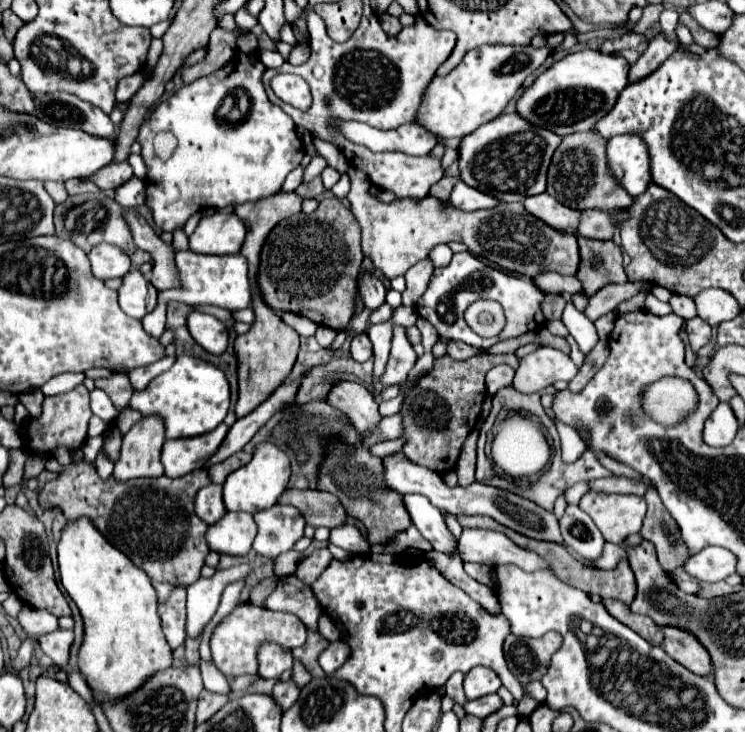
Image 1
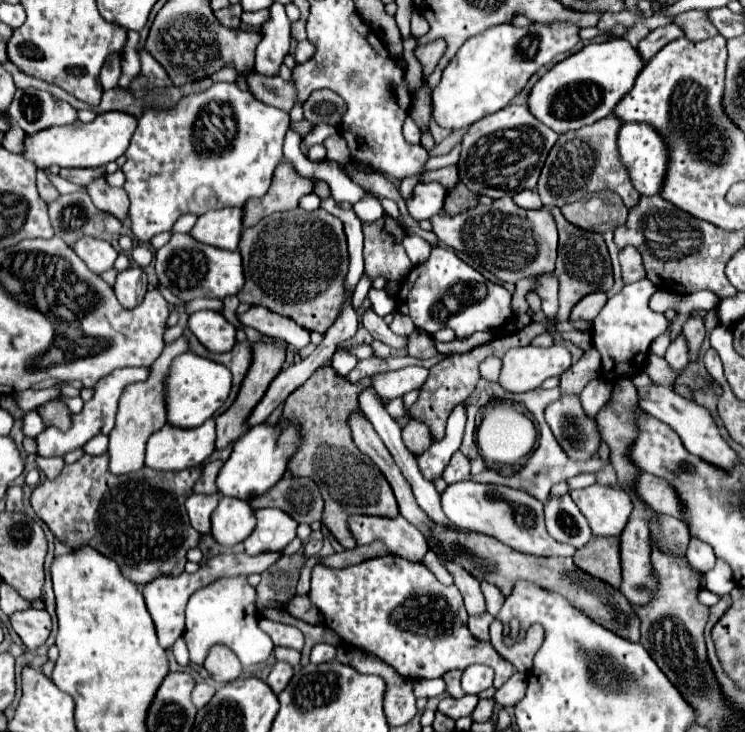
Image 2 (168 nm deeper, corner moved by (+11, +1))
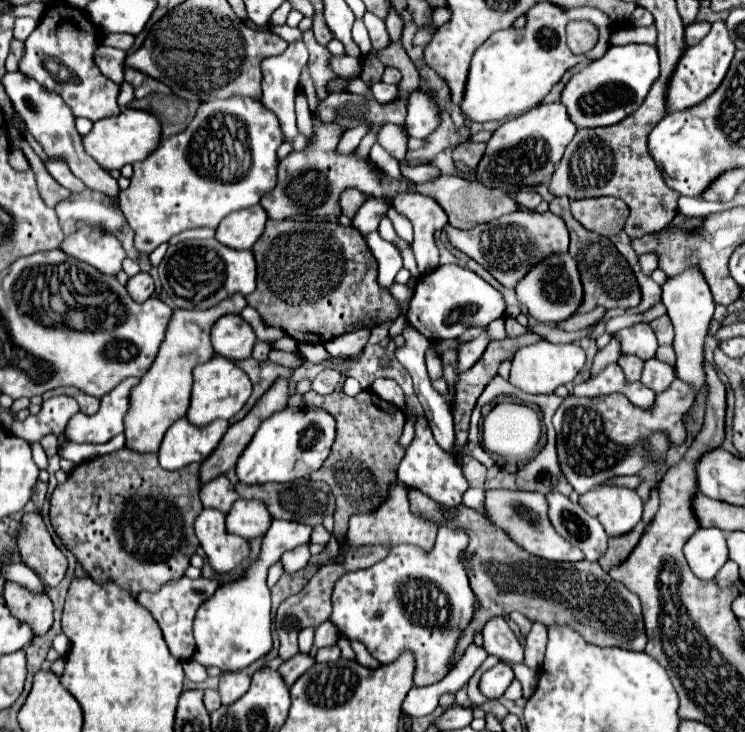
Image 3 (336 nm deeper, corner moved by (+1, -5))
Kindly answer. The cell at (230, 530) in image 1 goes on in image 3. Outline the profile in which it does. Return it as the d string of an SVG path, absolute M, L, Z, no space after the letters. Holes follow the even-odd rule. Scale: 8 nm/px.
M239 498L227 514L227 530L231 534L253 540L263 536L271 524L271 514L261 500L243 500Z

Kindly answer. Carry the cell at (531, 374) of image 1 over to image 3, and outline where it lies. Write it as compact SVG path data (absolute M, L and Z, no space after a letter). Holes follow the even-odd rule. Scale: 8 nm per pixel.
M539 340L531 346L523 346L513 356L511 376L509 382L523 392L529 394L551 394L557 386L569 384L583 368L585 364L585 352L577 344L551 344L547 340Z

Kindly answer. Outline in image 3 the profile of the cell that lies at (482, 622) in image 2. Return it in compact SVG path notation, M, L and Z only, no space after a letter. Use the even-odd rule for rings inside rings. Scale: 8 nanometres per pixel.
M515 664L511 666L513 672L515 672L515 678L521 680L523 684L523 698L529 700L529 696L535 692L537 688L537 682L539 682L539 672L537 670L529 670L525 664Z

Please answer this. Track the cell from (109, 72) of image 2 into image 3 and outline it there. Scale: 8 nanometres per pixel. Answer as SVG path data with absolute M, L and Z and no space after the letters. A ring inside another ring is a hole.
M101 46L99 50L95 50L95 64L103 72L103 76L113 80L115 84L123 84L123 72L125 72L123 62L125 62L125 56L127 56L127 52L119 50L119 48Z

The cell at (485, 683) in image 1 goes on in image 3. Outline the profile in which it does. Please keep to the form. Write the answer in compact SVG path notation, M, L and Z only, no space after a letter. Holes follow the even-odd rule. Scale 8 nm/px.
M495 664L491 670L483 674L479 688L487 698L501 698L513 682L513 678L515 674L511 668L507 668L507 664Z

